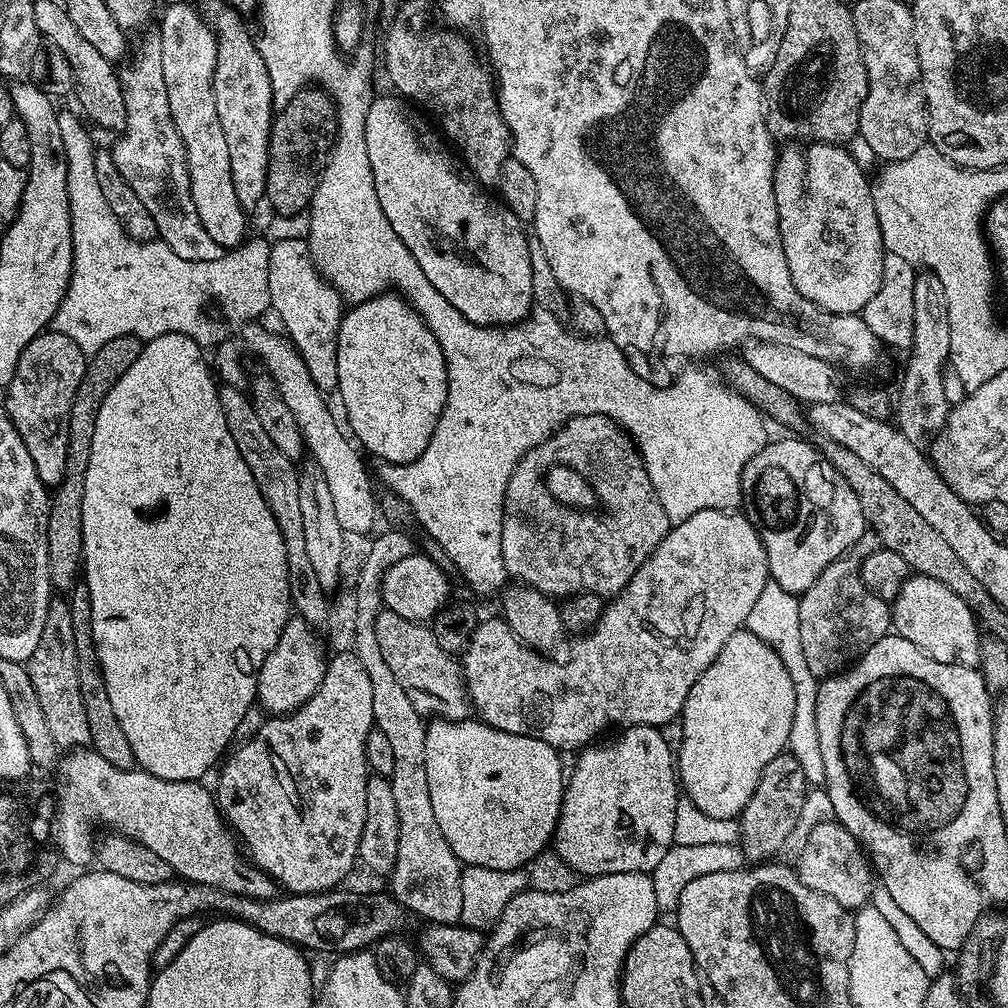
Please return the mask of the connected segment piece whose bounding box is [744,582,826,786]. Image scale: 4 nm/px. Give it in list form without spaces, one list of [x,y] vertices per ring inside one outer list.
[[[769,582],[762,586],[762,594],[754,602],[746,618],[744,628],[762,638],[782,658],[782,666],[794,682],[794,719],[790,725],[790,738],[787,751],[798,758],[802,774],[806,774],[809,785],[823,786],[826,782],[826,766],[822,759],[822,746],[818,742],[818,714],[816,713],[816,689],[818,680],[806,666],[802,652],[801,631],[799,630],[799,599],[793,593],[782,590],[782,586]]]

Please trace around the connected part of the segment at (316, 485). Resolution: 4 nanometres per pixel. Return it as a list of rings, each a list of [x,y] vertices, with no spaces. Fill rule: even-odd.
[[[311,458],[305,459],[299,465],[298,471],[300,473],[298,503],[302,505],[302,526],[306,530],[306,555],[310,558],[314,575],[320,585],[326,590],[332,590],[340,584],[340,567],[344,564],[346,533],[338,522],[338,514],[334,514],[334,495],[330,494],[330,486],[318,462]]]

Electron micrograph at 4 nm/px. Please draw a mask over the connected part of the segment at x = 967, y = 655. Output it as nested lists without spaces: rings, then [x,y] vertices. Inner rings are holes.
[[[919,574],[909,575],[890,607],[891,627],[895,635],[906,638],[906,642],[914,642],[914,646],[930,658],[967,668],[979,665],[982,631],[978,626],[978,617],[962,598],[958,598],[942,582]]]

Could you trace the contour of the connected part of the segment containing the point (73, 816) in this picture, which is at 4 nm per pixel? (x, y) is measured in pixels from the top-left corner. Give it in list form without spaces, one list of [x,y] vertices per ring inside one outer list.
[[[88,746],[65,751],[55,765],[55,772],[57,788],[56,792],[54,788],[54,840],[55,843],[60,843],[61,854],[74,867],[80,868],[76,870],[87,869],[93,863],[92,823],[101,820],[108,824],[104,826],[119,832],[121,836],[137,840],[139,844],[146,846],[146,850],[154,850],[154,854],[158,854],[158,858],[162,858],[162,862],[170,865],[173,873],[185,881],[214,886],[224,892],[249,896],[255,900],[271,900],[277,895],[276,881],[261,872],[241,853],[241,857],[236,853],[236,848],[232,845],[233,837],[216,806],[216,797],[209,789],[207,792],[203,788],[203,783],[194,780],[163,780],[143,770],[118,770],[118,766],[110,766],[110,762],[102,758],[102,754],[93,752]]]

